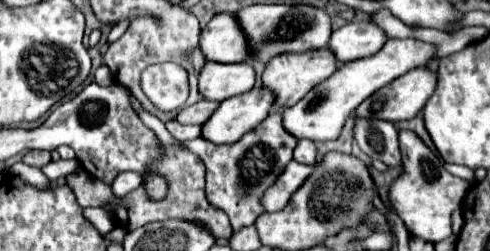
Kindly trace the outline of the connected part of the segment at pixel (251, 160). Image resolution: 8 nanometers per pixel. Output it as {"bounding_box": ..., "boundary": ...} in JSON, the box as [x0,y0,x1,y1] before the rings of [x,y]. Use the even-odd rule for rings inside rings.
{"bounding_box":[185,110,297,232],"boundary":[[[273,110],[259,124],[259,128],[247,132],[235,144],[217,146],[203,138],[189,140],[185,144],[195,156],[203,160],[207,168],[205,194],[207,194],[209,204],[223,210],[231,220],[233,232],[237,232],[245,226],[255,224],[257,216],[265,212],[263,206],[259,204],[259,198],[265,192],[265,188],[269,188],[269,184],[273,184],[273,180],[283,172],[285,164],[293,158],[293,148],[297,144],[297,138],[285,132],[285,126],[281,124],[281,112]]]}

